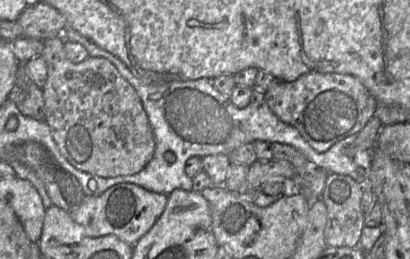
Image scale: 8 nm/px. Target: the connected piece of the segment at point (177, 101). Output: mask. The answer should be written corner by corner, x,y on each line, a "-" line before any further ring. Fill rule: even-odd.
68,26
62,36
66,39
82,44
90,56
103,57
113,64
118,69
120,74
127,80
127,82
135,89
142,101
143,108
148,116
149,123
153,130
155,138
155,151
151,161
140,172
134,175
121,176
121,178
123,178
122,183
136,184
149,191
166,195
169,195
175,189
191,191
193,181
192,178
185,173
186,162
189,158
206,157
217,154
229,155
240,146
248,143
254,143
256,141
290,145
303,153
312,164
327,173
333,173
332,168
330,168
331,164
335,164
335,162
342,162
344,160
343,143
332,146
325,153
315,151
304,140
300,132
294,126
280,120
271,111
265,101
251,102
244,108
238,108
231,102
230,97
219,93
214,88
212,79
208,78
186,81
168,81
165,83
152,83
145,81
133,74
120,59
99,47
95,42
81,34
79,31

